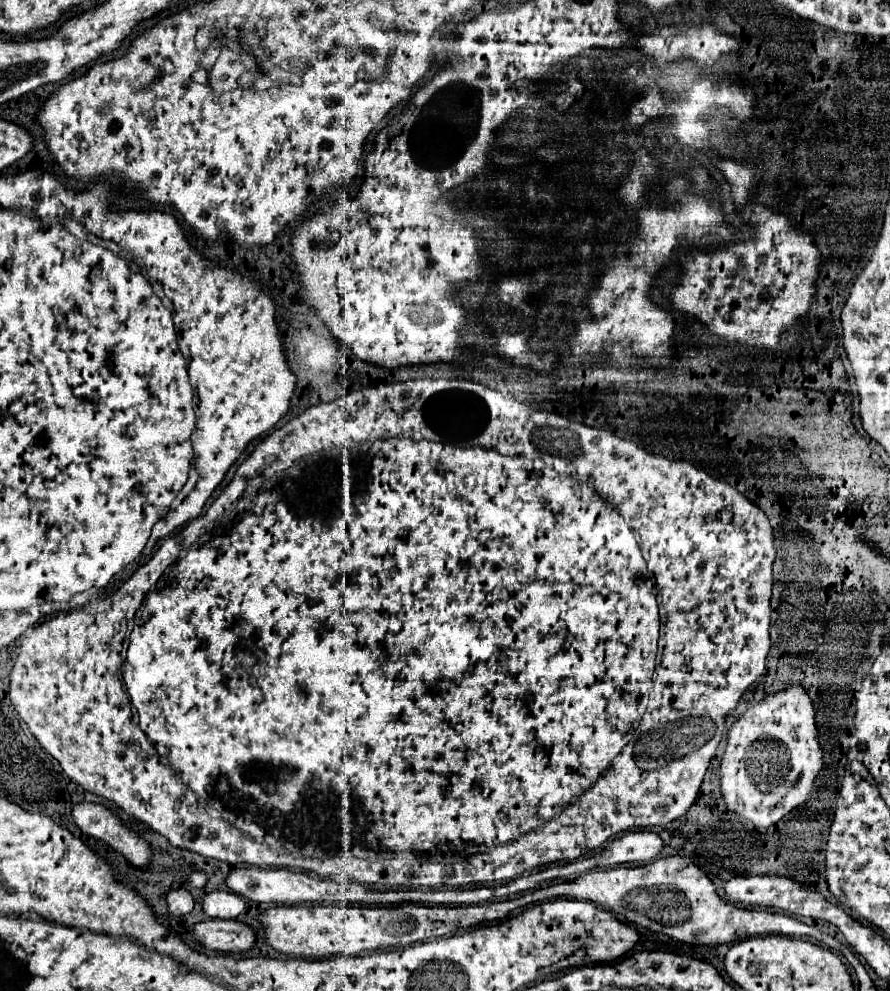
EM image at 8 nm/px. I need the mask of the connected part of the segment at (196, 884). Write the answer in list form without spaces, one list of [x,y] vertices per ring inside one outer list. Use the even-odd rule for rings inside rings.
[[[195,869],[195,871],[189,873],[189,877],[187,877],[187,887],[189,889],[203,889],[205,885],[207,885],[207,873],[205,871]]]

